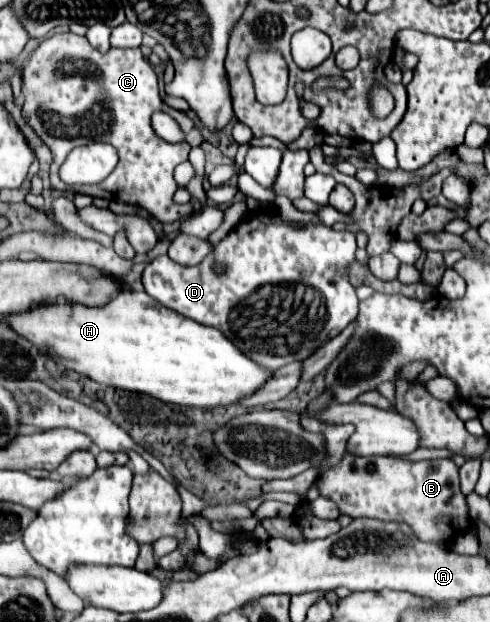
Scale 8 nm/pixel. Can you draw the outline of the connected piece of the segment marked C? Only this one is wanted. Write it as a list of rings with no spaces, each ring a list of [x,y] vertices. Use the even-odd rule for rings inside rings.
[[[58,33],[38,45],[34,55],[22,65],[22,115],[52,151],[50,183],[54,189],[138,205],[156,215],[162,223],[174,223],[190,215],[190,205],[172,201],[172,195],[178,189],[172,173],[178,163],[188,161],[190,145],[186,141],[168,143],[160,139],[152,129],[152,113],[168,113],[178,121],[184,133],[192,129],[192,121],[160,99],[156,81],[156,73],[152,65],[144,61],[140,49],[112,47],[102,55],[86,37],[76,33]],[[94,141],[110,143],[118,151],[120,159],[116,169],[104,183],[68,187],[60,181],[58,167],[74,147]]]

